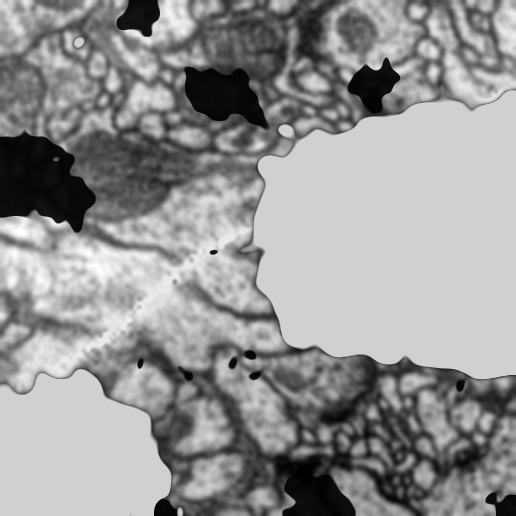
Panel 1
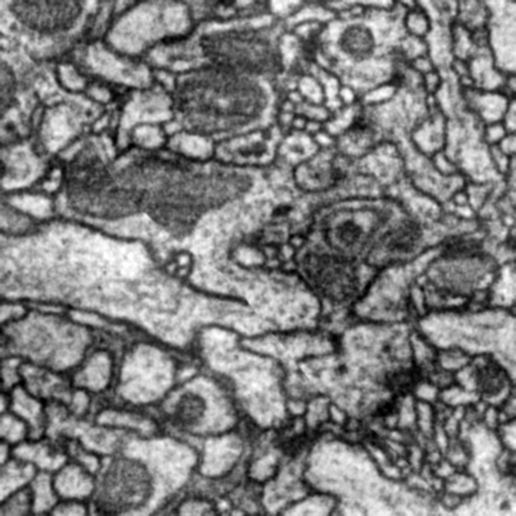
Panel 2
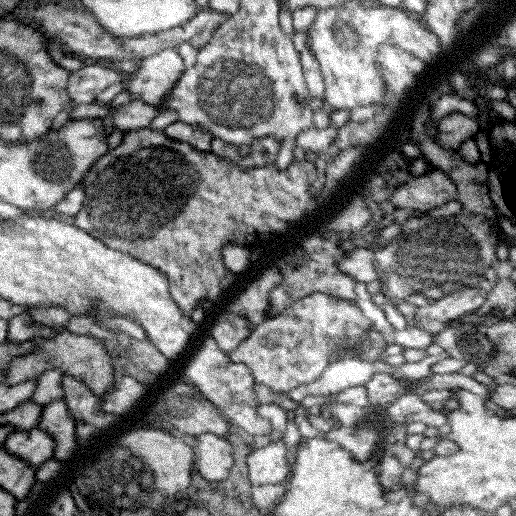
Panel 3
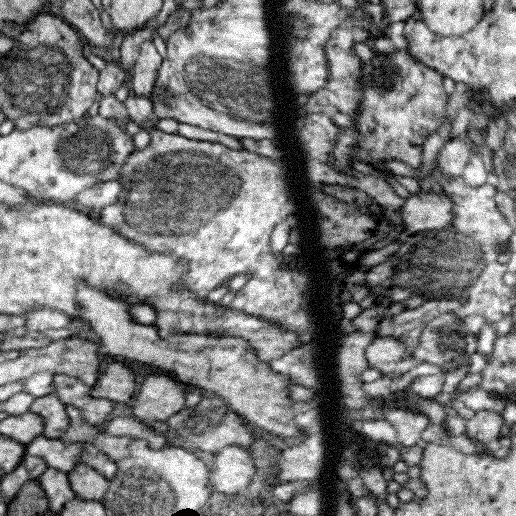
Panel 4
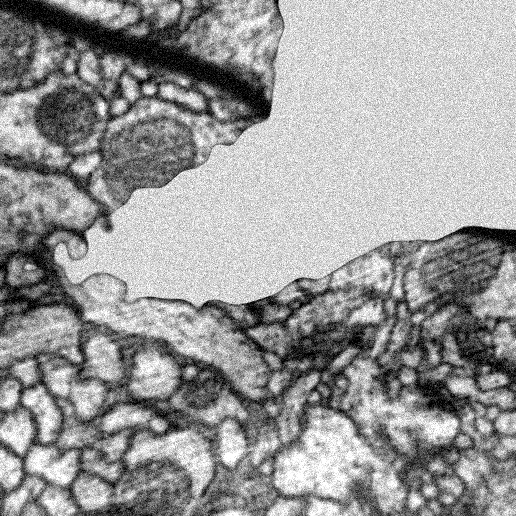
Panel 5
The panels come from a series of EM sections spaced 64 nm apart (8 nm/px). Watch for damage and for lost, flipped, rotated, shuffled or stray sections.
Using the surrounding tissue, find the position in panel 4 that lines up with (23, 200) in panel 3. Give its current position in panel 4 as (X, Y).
(44, 191)

